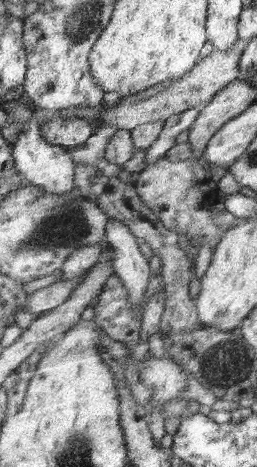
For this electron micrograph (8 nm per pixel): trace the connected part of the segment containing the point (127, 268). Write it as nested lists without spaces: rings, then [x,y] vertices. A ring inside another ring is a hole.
[[[109,219],[105,239],[110,241],[115,250],[112,264],[114,273],[129,289],[129,301],[136,306],[133,310],[139,312],[141,308],[138,306],[143,303],[152,277],[149,258],[140,252],[138,237],[132,234],[132,230],[124,221]]]

